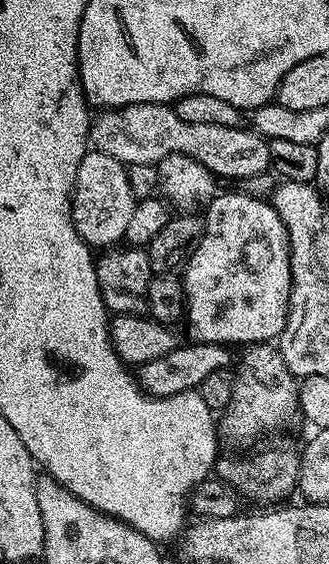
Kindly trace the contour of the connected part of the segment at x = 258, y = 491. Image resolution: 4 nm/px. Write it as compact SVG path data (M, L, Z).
M277 440L274 444L268 444L242 451L240 454L229 454L233 456L222 455L215 465L216 479L231 486L238 496L248 503L250 500L253 506L277 506L288 501L288 496L297 492L301 465L298 445L293 445L289 440Z

